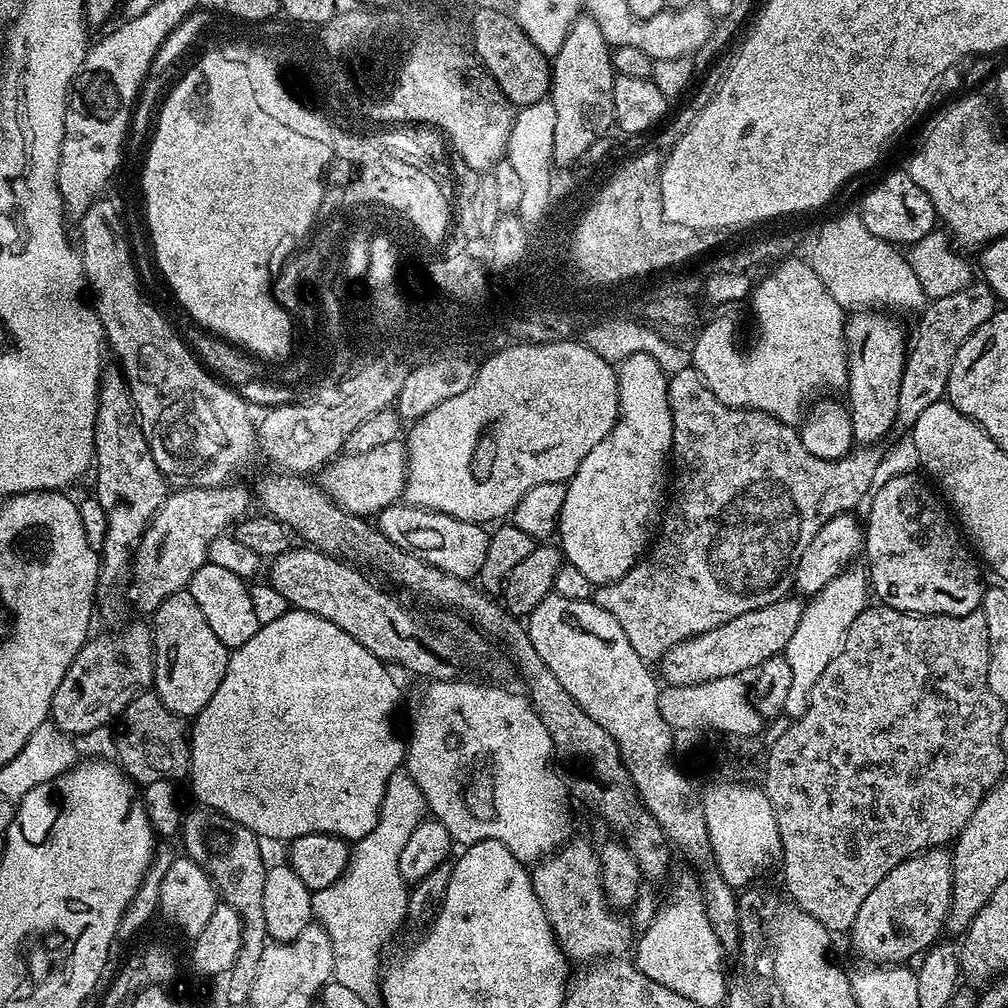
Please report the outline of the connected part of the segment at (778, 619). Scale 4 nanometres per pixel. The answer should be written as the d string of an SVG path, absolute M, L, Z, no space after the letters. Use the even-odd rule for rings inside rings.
M785 598L770 606L755 608L746 614L740 614L738 618L732 618L730 622L714 630L706 630L701 636L678 642L669 652L660 657L658 667L661 673L659 672L659 675L661 677L664 675L669 685L682 687L727 676L743 677L759 669L760 665L770 658L781 655L784 647L793 637L794 630L798 630L798 622L804 613L805 601L800 598L792 599Z

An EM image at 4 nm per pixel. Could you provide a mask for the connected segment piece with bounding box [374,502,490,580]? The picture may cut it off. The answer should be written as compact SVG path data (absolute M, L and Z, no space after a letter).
M407 502L386 506L375 517L374 524L385 538L394 542L394 546L430 562L430 566L438 566L438 570L446 570L446 574L454 574L463 580L479 577L482 562L486 562L490 532L485 525L471 524L429 508L416 508Z

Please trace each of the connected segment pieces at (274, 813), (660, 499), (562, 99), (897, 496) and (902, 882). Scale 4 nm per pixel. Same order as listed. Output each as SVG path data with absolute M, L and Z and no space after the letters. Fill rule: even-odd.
M289 610L282 618L274 618L274 622L261 624L259 630L241 648L235 649L228 657L226 674L222 678L222 686L214 690L214 698L206 702L206 706L196 715L190 724L190 743L192 745L192 763L190 765L190 781L192 792L205 808L212 808L226 818L246 826L257 836L268 840L284 840L291 842L302 835L324 832L338 836L347 842L360 841L378 825L379 810L390 776L405 763L406 744L396 737L392 729L392 715L396 712L396 703L400 700L400 688L396 680L388 672L384 661L380 660L366 646L354 642L346 630L334 626L334 622L326 622L326 618L318 618L318 614L310 614L299 610Z
M648 353L630 354L618 364L616 381L620 399L620 416L607 438L598 442L598 446L594 446L594 450L590 450L590 454L586 454L586 458L582 458L582 466L578 466L578 470L572 475L571 480L567 481L566 502L562 502L558 525L558 547L563 559L569 564L578 566L578 570L582 570L582 574L586 574L586 578L590 578L590 582L594 586L613 584L618 578L626 575L640 561L640 557L648 551L660 527L666 507L666 489L670 484L670 453L672 450L672 411L668 401L668 377L669 375L662 370L662 366Z
M581 14L570 26L566 38L562 42L562 50L551 57L552 86L550 99L554 106L554 150L553 161L560 166L572 166L575 160L584 160L590 146L595 140L607 137L608 127L613 127L614 114L614 82L617 75L612 67L612 54L598 22L591 14Z
M913 474L890 478L890 482L871 493L872 505L868 508L868 524L866 520L865 542L862 549L863 555L868 555L866 571L871 591L879 603L894 610L915 612L917 616L965 616L979 609L980 599L984 596L986 584L985 581L980 581L981 565L966 547L953 517L946 511L937 493L932 493L918 477L919 475Z
M938 847L911 856L898 866L894 866L894 870L890 870L890 874L886 874L886 878L882 878L882 882L878 882L878 886L874 886L874 890L870 890L866 902L862 902L862 906L858 906L858 918L854 918L850 929L852 948L864 962L903 965L905 962L915 961L941 937L940 932L945 931L944 923L951 905L951 855L943 847Z

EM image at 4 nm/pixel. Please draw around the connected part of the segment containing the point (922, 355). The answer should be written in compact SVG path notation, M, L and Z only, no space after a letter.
M983 282L967 284L962 290L958 290L958 294L946 294L946 298L928 300L925 303L919 313L920 321L916 324L916 341L913 344L911 341L910 351L904 361L904 373L898 390L895 422L897 429L912 429L918 414L922 414L922 410L926 410L926 406L945 399L950 378L950 366L954 366L954 354L958 354L958 350L962 350L962 342L966 342L966 338L970 338L970 334L974 334L974 330L978 330L978 326L982 326L982 322L989 320L996 311L998 311L997 298L992 293L991 286Z

